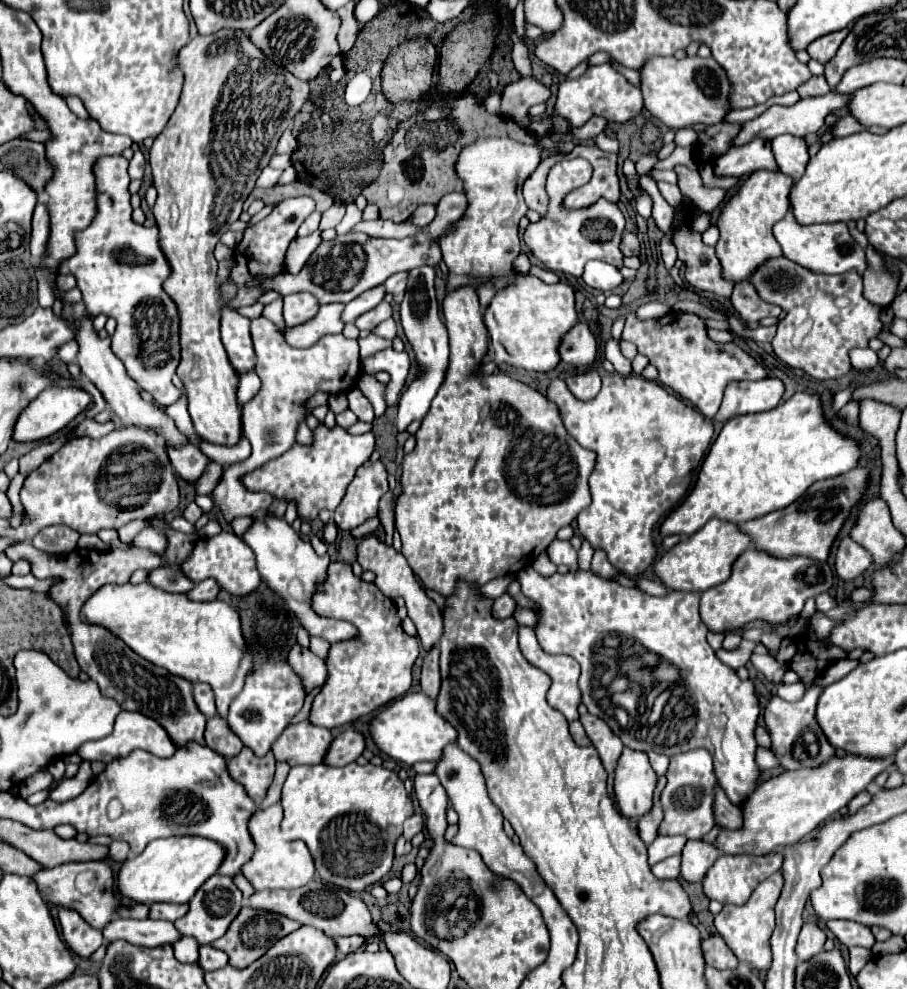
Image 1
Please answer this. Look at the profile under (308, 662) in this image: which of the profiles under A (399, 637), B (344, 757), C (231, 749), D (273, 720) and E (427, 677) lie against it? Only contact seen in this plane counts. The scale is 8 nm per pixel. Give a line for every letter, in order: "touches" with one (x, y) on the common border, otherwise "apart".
A: touches (326, 671)
B: apart
C: apart
D: touches (297, 674)
E: apart

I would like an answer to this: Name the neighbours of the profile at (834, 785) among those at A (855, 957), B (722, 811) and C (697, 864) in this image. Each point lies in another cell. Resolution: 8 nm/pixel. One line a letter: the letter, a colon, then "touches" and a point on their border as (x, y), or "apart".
A: apart
B: touches (738, 828)
C: touches (718, 847)

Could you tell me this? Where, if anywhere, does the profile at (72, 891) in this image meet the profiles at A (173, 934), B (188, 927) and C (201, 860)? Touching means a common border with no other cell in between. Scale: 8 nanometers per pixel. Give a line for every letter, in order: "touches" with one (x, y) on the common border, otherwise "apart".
A: touches (109, 923)
B: apart
C: touches (118, 892)

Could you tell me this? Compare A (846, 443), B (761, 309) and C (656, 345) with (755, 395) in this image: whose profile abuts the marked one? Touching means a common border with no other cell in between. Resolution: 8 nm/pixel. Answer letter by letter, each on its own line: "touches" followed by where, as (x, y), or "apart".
A: touches (754, 413)
B: apart
C: touches (728, 384)

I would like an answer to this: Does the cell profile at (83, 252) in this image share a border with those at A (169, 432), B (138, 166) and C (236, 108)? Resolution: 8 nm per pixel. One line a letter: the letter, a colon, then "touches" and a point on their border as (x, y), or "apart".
A: touches (123, 364)
B: touches (128, 172)
C: touches (169, 295)

